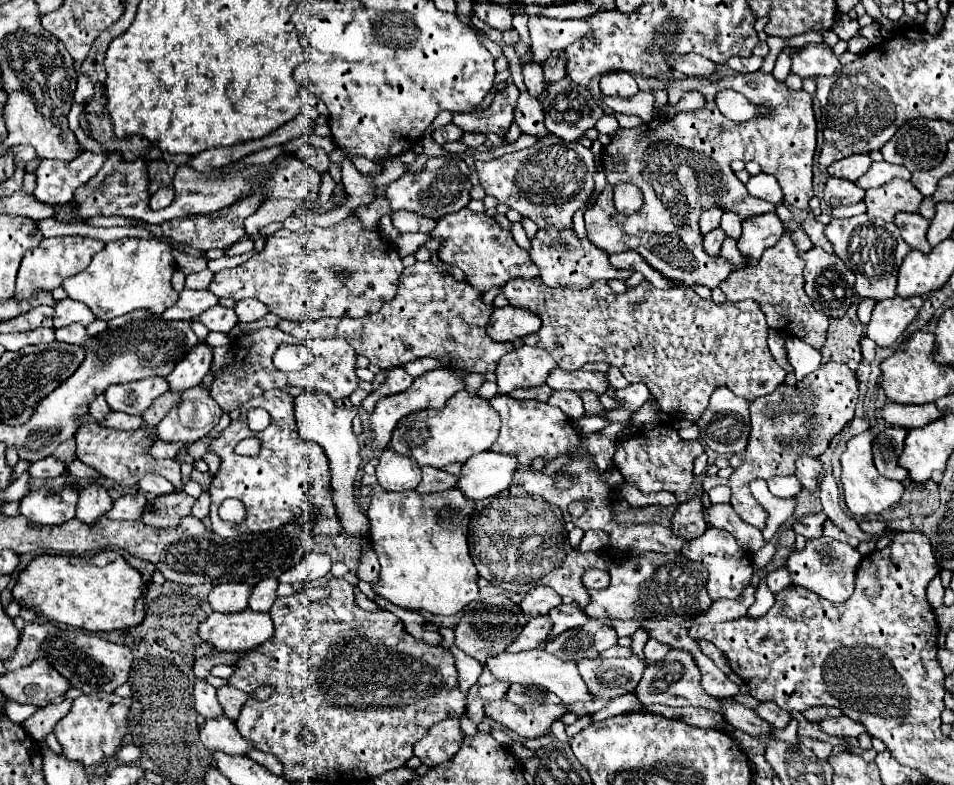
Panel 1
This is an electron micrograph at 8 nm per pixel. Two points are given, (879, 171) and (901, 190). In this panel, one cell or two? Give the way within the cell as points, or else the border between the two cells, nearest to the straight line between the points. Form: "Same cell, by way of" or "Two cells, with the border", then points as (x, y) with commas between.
Two cells, with the border (865, 191), (879, 188), (882, 184), (886, 184), (886, 182), (890, 182), (894, 178), (911, 181)

